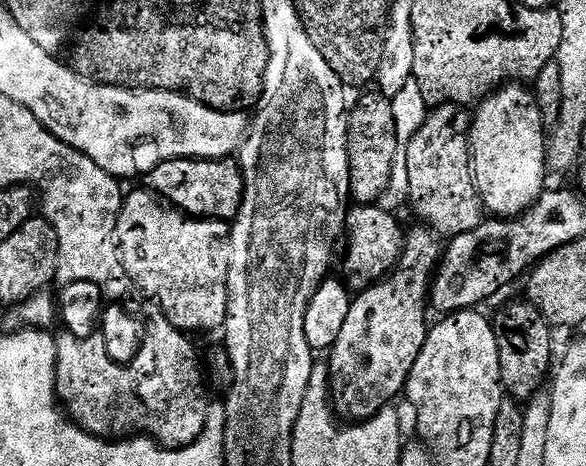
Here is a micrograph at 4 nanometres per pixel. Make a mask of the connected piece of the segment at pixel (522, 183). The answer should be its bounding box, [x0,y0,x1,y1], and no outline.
[471,86,549,218]

